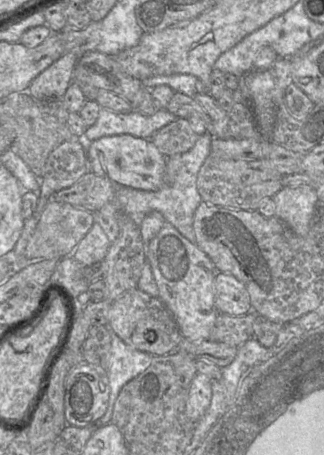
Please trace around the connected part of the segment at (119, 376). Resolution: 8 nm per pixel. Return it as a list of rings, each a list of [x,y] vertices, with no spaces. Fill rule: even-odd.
[[[108,324],[106,328],[111,337],[106,369],[110,388],[108,404],[114,404],[121,388],[142,373],[150,365],[154,356],[127,345]]]

